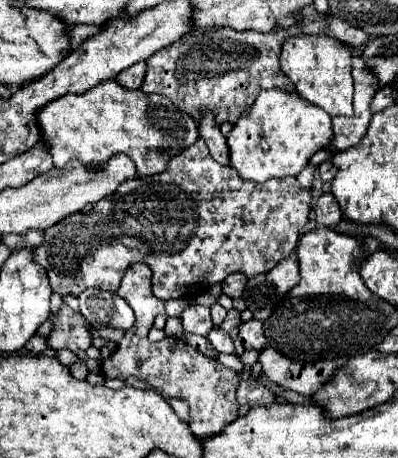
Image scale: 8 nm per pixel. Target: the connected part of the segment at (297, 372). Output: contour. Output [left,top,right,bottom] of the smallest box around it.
[259,347,349,395]

